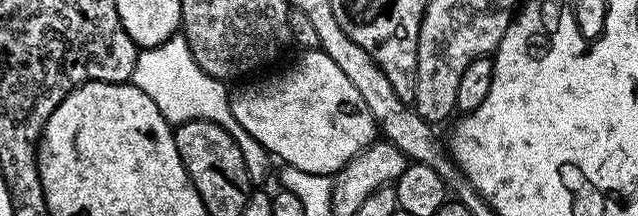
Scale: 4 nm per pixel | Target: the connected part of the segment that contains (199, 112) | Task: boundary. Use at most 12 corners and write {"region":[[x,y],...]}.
{"region":[[175,35],[136,59],[132,83],[177,127],[211,121],[236,139],[251,186],[271,158],[230,110],[227,82]]}

